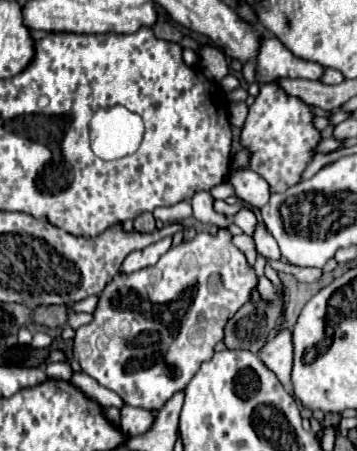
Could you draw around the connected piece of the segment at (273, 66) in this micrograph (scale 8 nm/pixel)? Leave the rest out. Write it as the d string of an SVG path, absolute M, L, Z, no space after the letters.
M265 37L257 55L257 79L259 83L273 83L277 77L291 79L319 79L323 67L311 61L295 57L277 37Z

